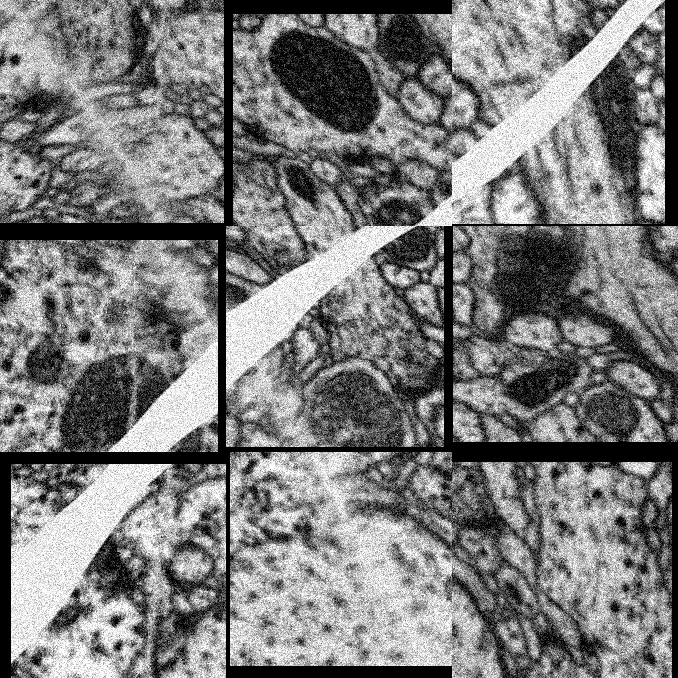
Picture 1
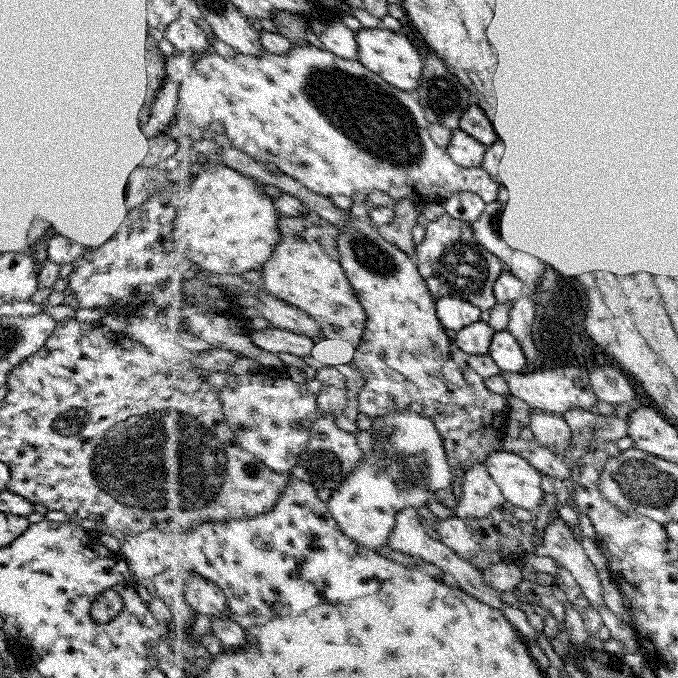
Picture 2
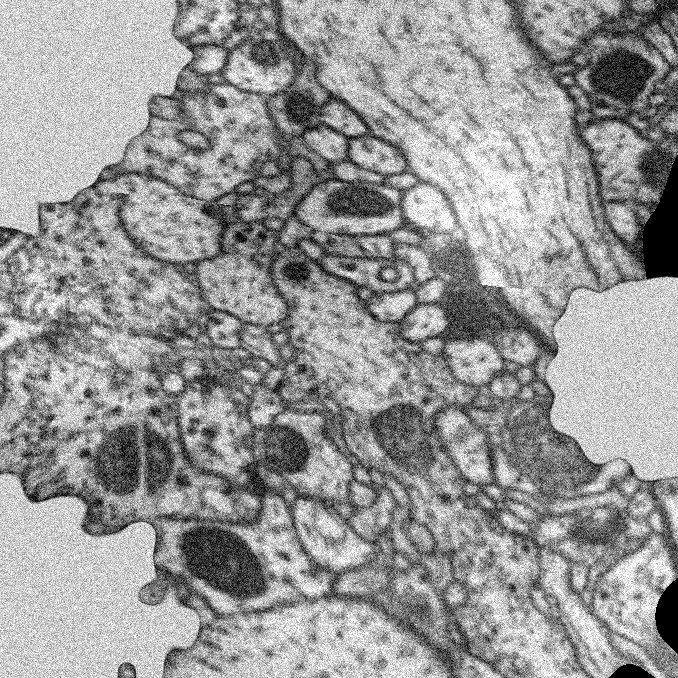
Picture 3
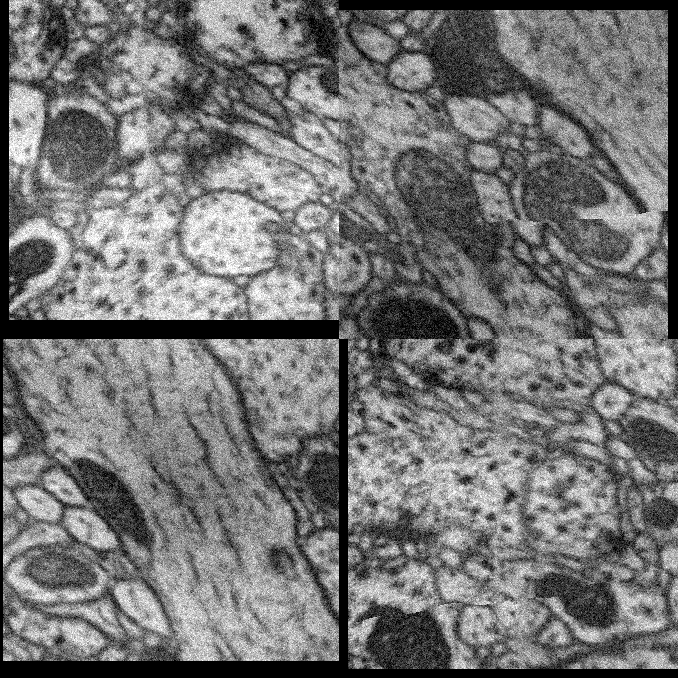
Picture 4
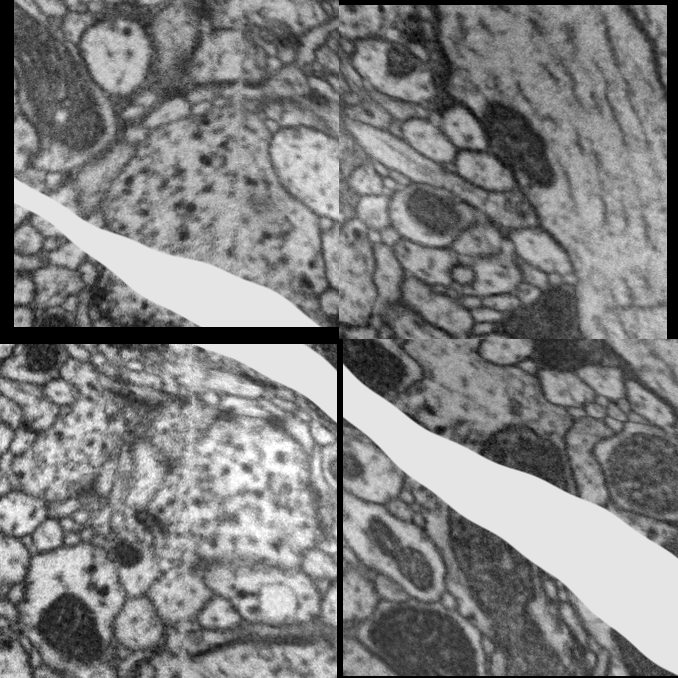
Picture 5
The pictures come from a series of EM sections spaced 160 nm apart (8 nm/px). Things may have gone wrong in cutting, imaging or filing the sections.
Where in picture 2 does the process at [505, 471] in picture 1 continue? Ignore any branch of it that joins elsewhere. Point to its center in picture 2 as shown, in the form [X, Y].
[560, 544]

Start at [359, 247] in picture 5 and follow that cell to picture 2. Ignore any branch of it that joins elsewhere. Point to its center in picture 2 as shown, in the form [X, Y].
[307, 275]

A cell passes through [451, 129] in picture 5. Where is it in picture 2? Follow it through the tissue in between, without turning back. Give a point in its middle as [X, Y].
[476, 121]

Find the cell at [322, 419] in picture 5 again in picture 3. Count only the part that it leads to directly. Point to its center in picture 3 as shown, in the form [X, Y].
[257, 339]

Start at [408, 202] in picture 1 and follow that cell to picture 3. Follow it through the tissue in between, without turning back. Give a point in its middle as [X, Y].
[380, 246]

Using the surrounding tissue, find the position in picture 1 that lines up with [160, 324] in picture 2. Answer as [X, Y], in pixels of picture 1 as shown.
[123, 255]

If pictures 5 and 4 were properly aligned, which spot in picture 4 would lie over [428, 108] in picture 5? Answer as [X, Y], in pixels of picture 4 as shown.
[23, 467]

